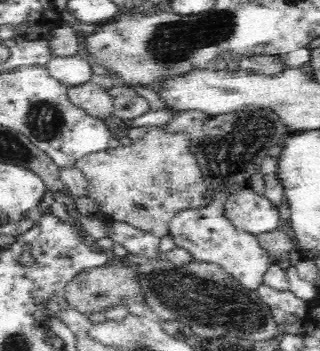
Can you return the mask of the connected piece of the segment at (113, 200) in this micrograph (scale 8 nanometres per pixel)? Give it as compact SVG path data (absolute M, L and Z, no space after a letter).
M150 126L130 145L95 151L76 161L88 182L88 198L99 205L101 215L158 238L169 235L169 224L182 211L199 211L212 203L216 191L207 184L203 169L190 147L190 134Z

